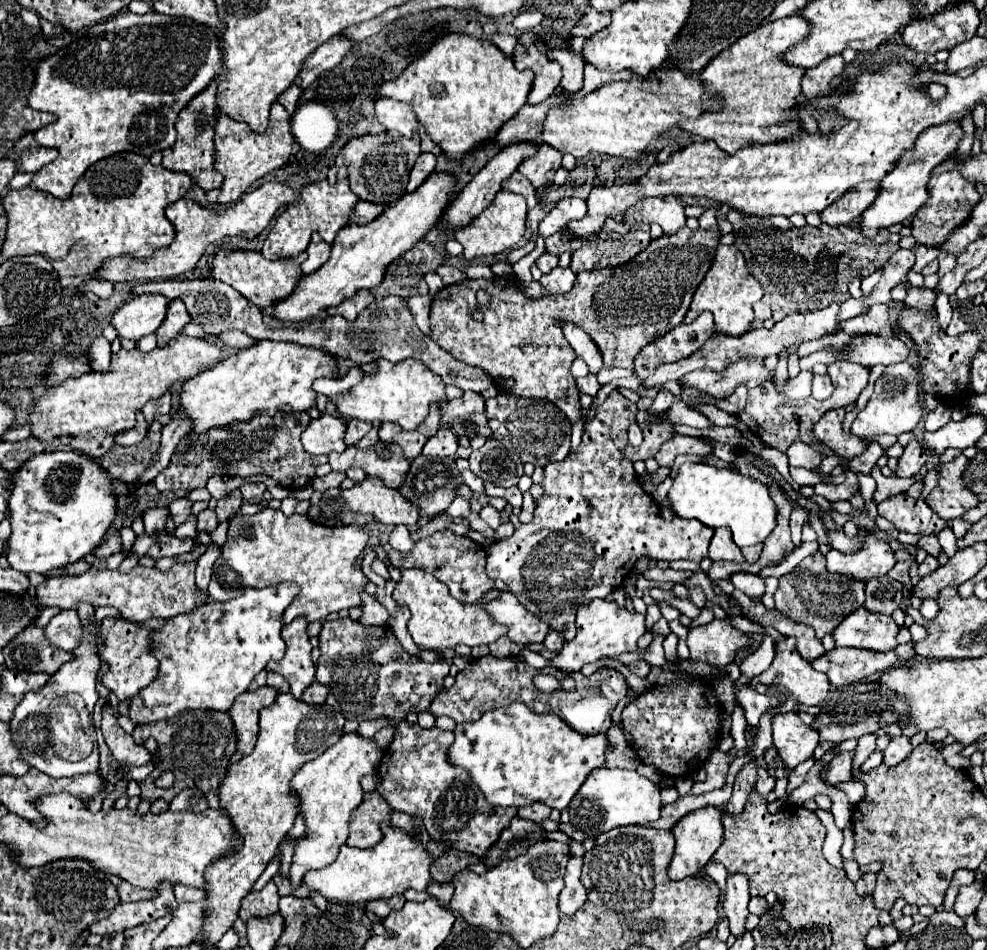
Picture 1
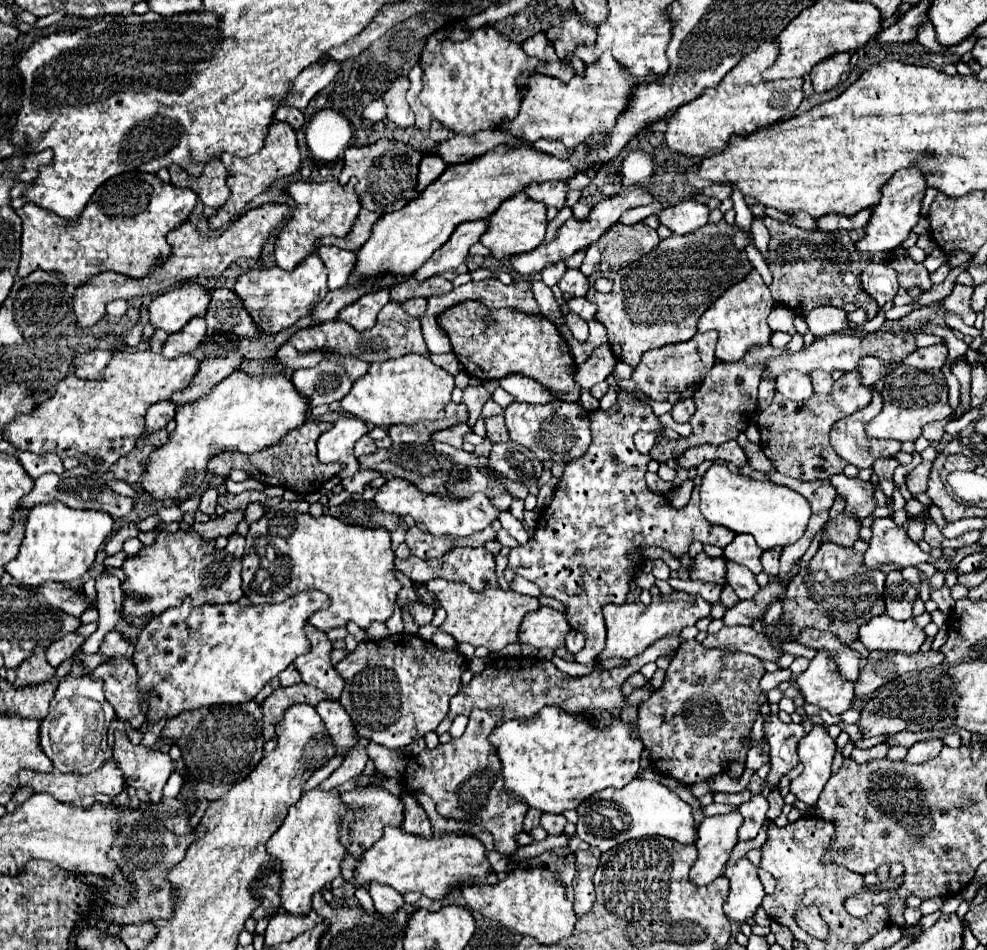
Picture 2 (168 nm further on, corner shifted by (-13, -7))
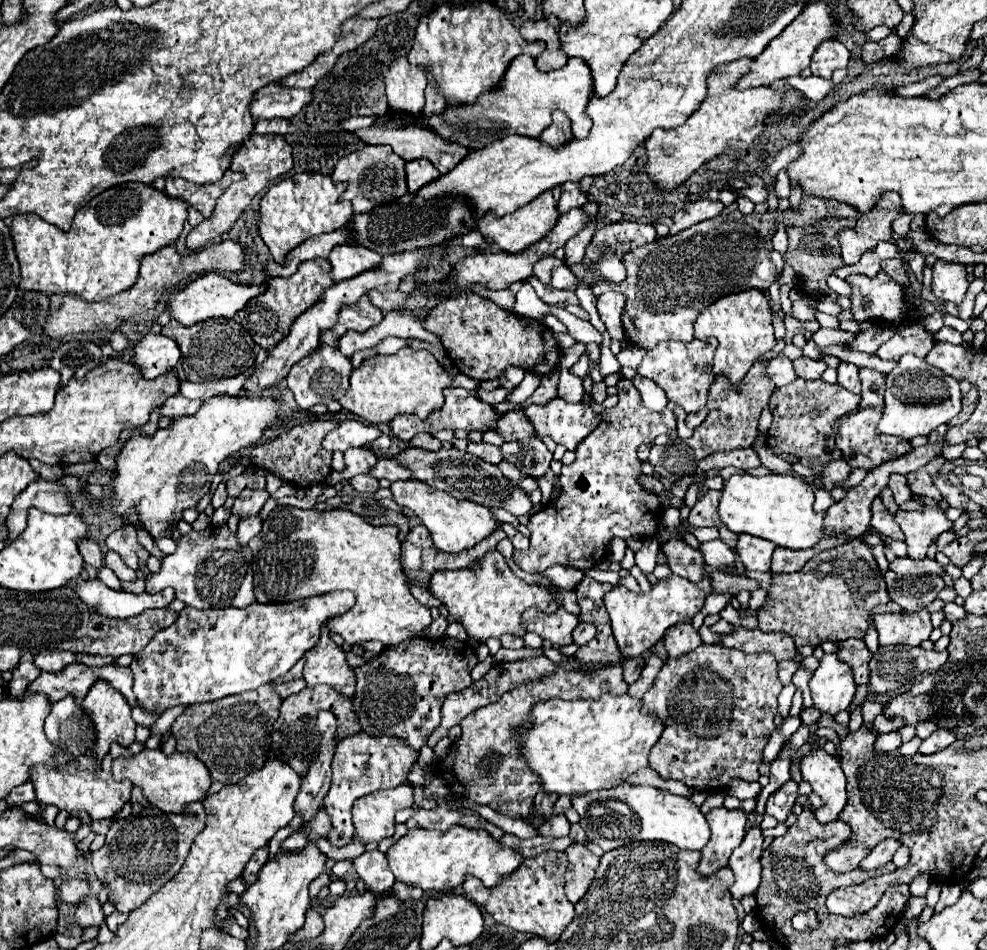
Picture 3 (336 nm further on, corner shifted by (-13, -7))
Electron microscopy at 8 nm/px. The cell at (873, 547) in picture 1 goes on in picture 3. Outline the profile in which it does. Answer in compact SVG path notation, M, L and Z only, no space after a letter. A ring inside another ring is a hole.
M925 506L915 512L897 512L895 522L901 526L907 544L909 558L925 558L931 542L945 530L951 530L953 522L945 518L939 508Z

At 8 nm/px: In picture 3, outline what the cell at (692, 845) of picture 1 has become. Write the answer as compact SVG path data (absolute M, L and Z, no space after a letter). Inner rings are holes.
M713 808L705 818L711 828L711 840L701 850L697 872L701 876L711 876L719 868L727 866L731 852L741 844L747 826L747 814L743 810Z

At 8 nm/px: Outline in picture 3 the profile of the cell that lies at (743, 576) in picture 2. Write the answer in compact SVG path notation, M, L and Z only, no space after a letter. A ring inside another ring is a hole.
M711 540L711 542L701 544L701 552L703 552L705 562L713 566L715 570L731 574L731 570L735 568L735 552L727 548L721 540Z

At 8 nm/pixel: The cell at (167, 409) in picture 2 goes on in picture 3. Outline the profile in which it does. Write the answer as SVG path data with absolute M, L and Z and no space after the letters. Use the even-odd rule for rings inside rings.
M177 394L177 396L167 398L165 404L159 408L159 412L161 412L161 416L167 416L167 418L189 416L189 414L195 414L201 404L203 404L203 400L187 400L185 396Z

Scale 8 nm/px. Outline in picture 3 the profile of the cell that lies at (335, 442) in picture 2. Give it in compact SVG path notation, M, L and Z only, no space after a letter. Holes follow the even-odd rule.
M345 420L329 432L323 440L323 448L329 452L345 452L351 446L367 446L379 436L379 428L371 424L363 424L359 420Z

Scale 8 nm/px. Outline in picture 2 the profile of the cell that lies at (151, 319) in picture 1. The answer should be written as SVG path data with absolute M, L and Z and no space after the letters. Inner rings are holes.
M201 284L177 286L165 294L159 294L149 304L149 320L155 328L163 328L173 334L179 332L191 318L205 316L211 300L211 290Z

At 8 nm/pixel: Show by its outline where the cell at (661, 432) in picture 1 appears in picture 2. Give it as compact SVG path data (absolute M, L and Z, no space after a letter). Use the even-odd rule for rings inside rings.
M771 344L758 345L751 347L751 350L745 354L745 358L739 362L723 362L723 364L713 366L693 398L697 404L697 412L691 418L691 426L693 426L691 436L679 438L679 440L661 438L649 456L657 462L667 462L667 460L675 460L687 448L693 448L693 446L701 446L701 444L719 446L723 442L735 440L741 432L747 430L749 420L751 420L753 412L757 410L758 387L765 363L770 358L786 352L785 347L774 348Z

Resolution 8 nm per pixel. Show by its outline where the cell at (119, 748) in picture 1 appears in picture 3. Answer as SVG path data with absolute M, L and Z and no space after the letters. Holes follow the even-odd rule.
M141 750L139 754L133 754L131 758L115 758L113 760L113 778L117 782L131 780L133 786L141 788L145 798L165 812L179 812L185 804L203 800L207 788L211 786L209 770L205 770L205 764L199 762L193 754L181 754L175 752L171 756L165 756L161 750Z

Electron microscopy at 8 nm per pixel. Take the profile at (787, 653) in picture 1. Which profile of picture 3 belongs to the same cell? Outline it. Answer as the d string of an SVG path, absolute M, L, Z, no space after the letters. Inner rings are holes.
M825 654L819 662L819 668L813 672L809 680L813 706L825 714L839 714L847 710L855 696L855 680L853 672L849 672L847 664L841 664L835 654Z

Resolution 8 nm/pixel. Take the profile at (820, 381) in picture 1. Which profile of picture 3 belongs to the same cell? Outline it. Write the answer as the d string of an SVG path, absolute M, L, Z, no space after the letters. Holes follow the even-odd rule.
M797 358L793 360L793 366L797 368L797 376L805 380L819 380L823 376L823 370L827 368L825 362L819 360L809 360L809 358Z

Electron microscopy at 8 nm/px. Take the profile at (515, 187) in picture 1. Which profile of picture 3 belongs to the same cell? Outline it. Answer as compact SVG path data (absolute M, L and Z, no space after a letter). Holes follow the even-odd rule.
M561 184L561 198L559 198L559 212L569 212L571 208L579 208L587 202L587 196L581 194L579 184Z

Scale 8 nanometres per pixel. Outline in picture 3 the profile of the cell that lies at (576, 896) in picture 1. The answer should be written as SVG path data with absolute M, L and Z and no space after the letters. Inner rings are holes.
M571 844L567 850L567 858L569 858L569 870L567 870L567 884L565 884L565 892L567 898L577 904L587 888L591 886L595 868L599 866L599 858L595 854L591 854L587 850L587 846L583 844Z

